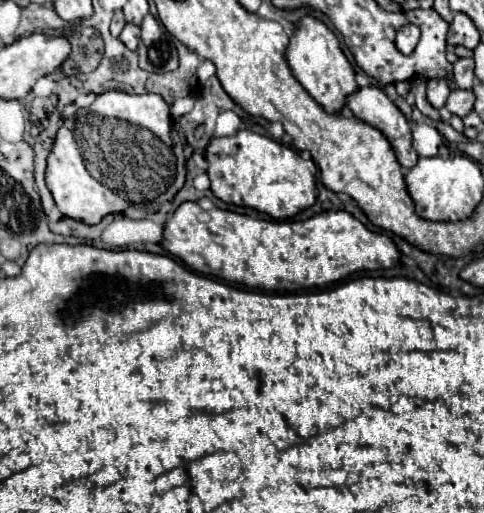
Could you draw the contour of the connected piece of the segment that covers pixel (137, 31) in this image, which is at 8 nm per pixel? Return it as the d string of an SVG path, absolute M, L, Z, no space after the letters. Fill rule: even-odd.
M127 24L121 32L121 42L129 48L129 50L135 50L137 44L139 44L139 36L141 36L141 28L135 26L135 24Z

